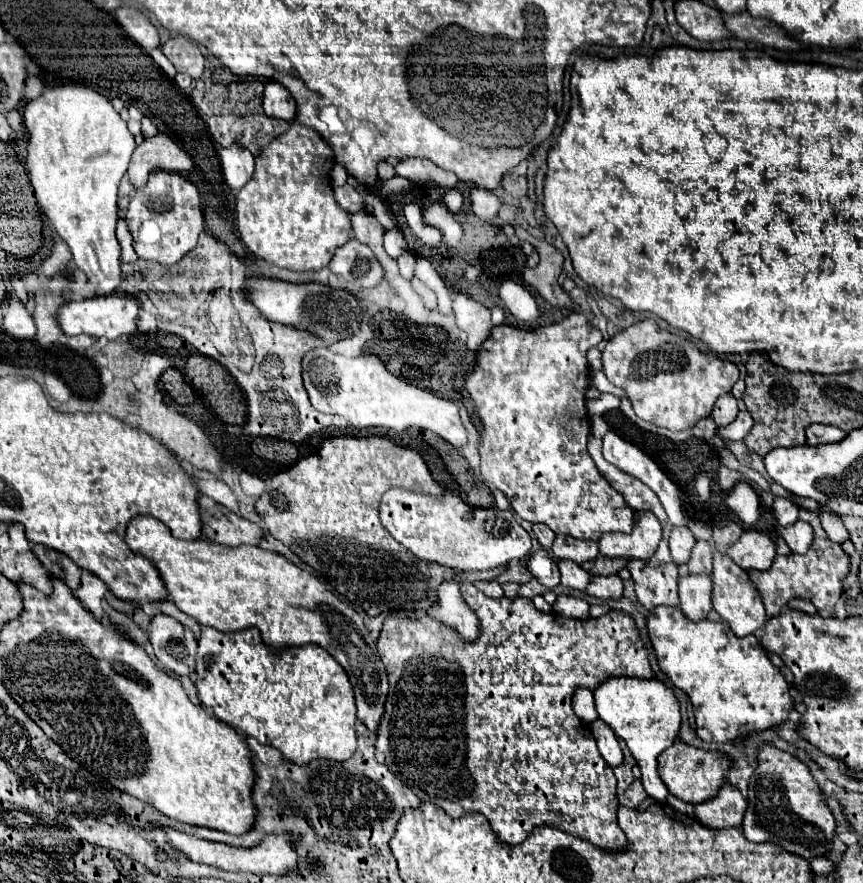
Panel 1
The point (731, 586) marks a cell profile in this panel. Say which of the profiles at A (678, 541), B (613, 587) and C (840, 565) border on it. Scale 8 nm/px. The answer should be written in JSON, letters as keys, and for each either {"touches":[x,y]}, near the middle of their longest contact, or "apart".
{"A":"apart","B":"apart","C":{"touches":[758,592]}}

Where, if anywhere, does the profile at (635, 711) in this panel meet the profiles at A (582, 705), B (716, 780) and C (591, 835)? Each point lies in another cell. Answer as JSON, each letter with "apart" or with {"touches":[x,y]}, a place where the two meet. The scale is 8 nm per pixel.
{"A":{"touches":[595,705]},"B":{"touches":[657,768]},"C":{"touches":[622,676]}}

